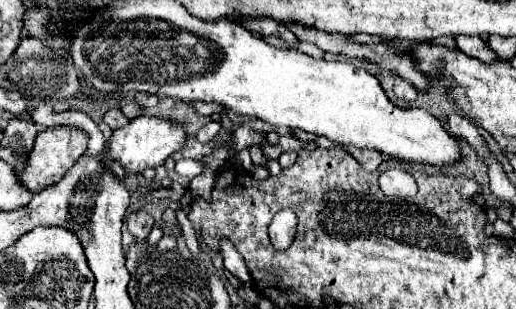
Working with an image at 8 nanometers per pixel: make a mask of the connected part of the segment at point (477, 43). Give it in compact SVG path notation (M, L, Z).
M457 35L457 47L459 47L465 55L475 57L475 59L487 63L487 65L491 65L493 61L499 61L497 53L491 51L491 47L485 45L485 41L483 41L481 37L477 37L477 35L473 35L473 37Z

